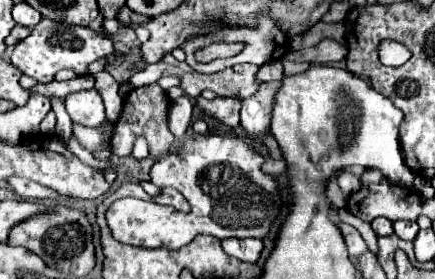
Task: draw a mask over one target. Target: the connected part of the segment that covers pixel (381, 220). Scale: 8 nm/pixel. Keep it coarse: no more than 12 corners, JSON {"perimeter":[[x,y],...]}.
{"perimeter":[[385,217],[373,219],[377,235],[391,235],[393,223]]}

